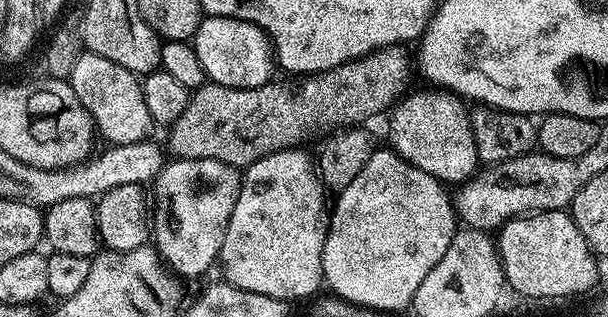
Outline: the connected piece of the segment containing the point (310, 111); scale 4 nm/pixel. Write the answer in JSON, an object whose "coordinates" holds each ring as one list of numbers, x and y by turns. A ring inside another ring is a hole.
{"coordinates":[[387,45,386,47,375,49,371,53,367,53,364,57,359,57,356,60,347,61,344,64,338,65,335,68,329,68,325,72,308,74,302,81,300,86,293,86,292,80,283,79,287,81,278,81,278,79,272,79,263,84,259,88,233,88,225,87,224,84,217,84,215,82,204,82,201,88,194,90,190,97,189,103,185,107,185,111,181,113,180,119,177,119,172,126,170,126,169,133,171,133,171,147,174,151,172,153,178,158,197,158,197,159,217,159,219,162,223,162,226,165,233,166,238,169,246,169,252,165,259,158,265,158,270,154,275,153,277,150,298,148,305,145,305,142,315,137,325,137,335,132,338,129,350,128,356,125,364,124,365,120,373,115,379,114,384,110,386,112,405,92,409,81,409,75,413,73,413,61,409,59,409,53,406,50,406,46,400,45]]}

